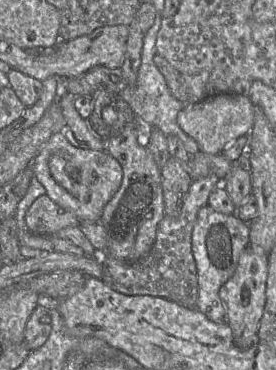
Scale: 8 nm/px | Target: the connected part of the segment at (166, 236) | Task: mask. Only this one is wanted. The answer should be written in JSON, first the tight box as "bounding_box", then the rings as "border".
{"bounding_box":[97,175,223,309],"border":[[[216,175],[193,180],[177,217],[165,215],[158,225],[156,240],[150,252],[135,262],[126,262],[105,252],[97,252],[102,265],[102,281],[124,295],[151,295],[163,297],[189,309],[197,309],[198,279],[192,253],[192,232],[199,210],[208,204],[212,190],[223,183]]]}

